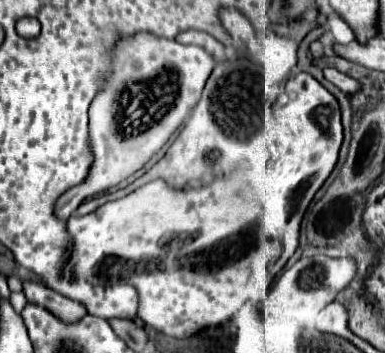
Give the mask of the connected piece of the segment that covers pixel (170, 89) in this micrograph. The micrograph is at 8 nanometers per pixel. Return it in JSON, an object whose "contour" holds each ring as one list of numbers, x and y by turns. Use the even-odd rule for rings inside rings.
{"contour":[[137,33,121,39,113,53,113,75,89,107,89,135,95,163,85,183,65,191,57,199,55,217,63,221,69,219,83,199,119,185,141,169,197,105,213,67,211,55,197,45,181,45,175,39,155,37,151,33],[165,71,167,81,151,81],[139,87,145,87,145,91]]}

